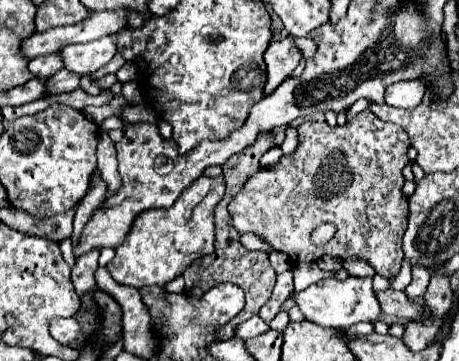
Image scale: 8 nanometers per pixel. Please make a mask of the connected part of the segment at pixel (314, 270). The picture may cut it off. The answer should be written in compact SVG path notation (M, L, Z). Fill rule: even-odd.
M302 262L294 266L294 290L302 290L322 278L332 278L334 272L322 272L314 262Z

